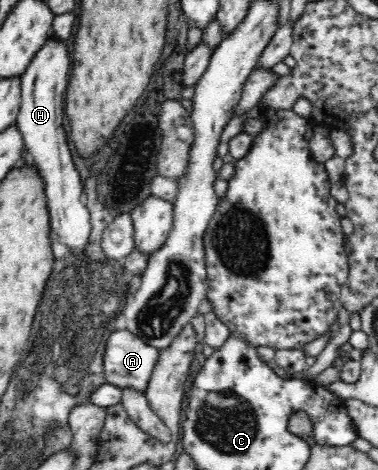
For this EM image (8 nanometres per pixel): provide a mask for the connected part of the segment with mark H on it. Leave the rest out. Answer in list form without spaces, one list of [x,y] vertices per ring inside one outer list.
[[[48,38],[21,78],[21,104],[16,125],[22,134],[25,149],[30,151],[39,174],[45,183],[51,229],[60,243],[68,246],[68,252],[81,254],[91,236],[91,215],[82,202],[82,178],[72,161],[72,153],[66,147],[66,135],[62,131],[64,121],[64,95],[70,73],[70,51],[64,42]]]

